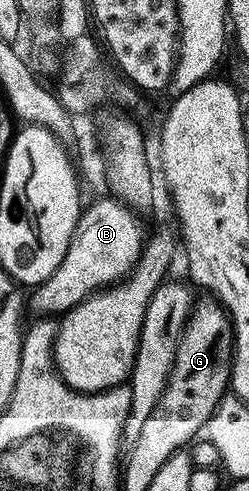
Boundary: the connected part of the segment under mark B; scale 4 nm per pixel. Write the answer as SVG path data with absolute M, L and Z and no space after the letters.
M114 197L99 199L82 208L69 249L61 265L29 295L29 311L35 317L59 317L88 295L106 289L131 274L145 246L145 234L139 228L140 216Z

